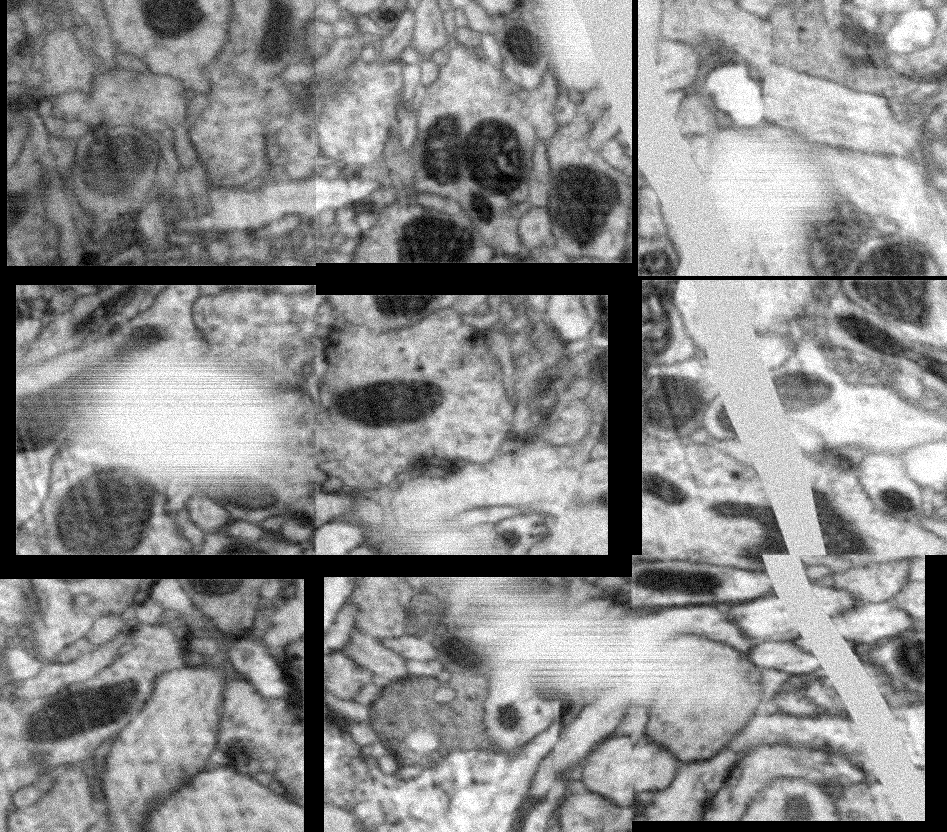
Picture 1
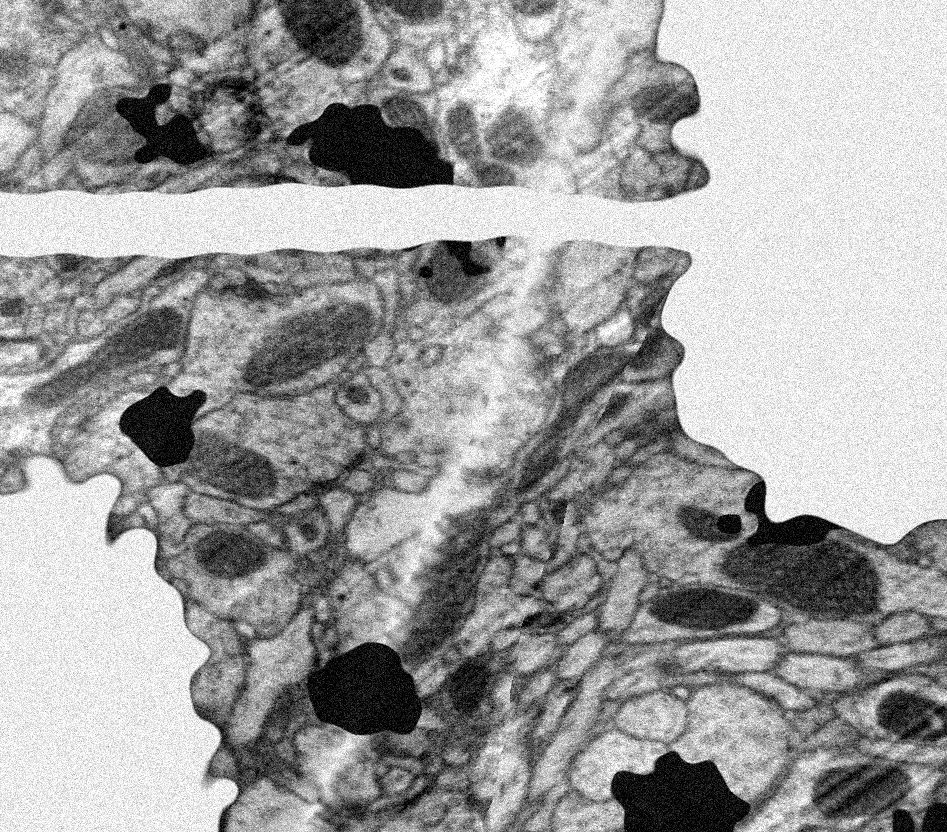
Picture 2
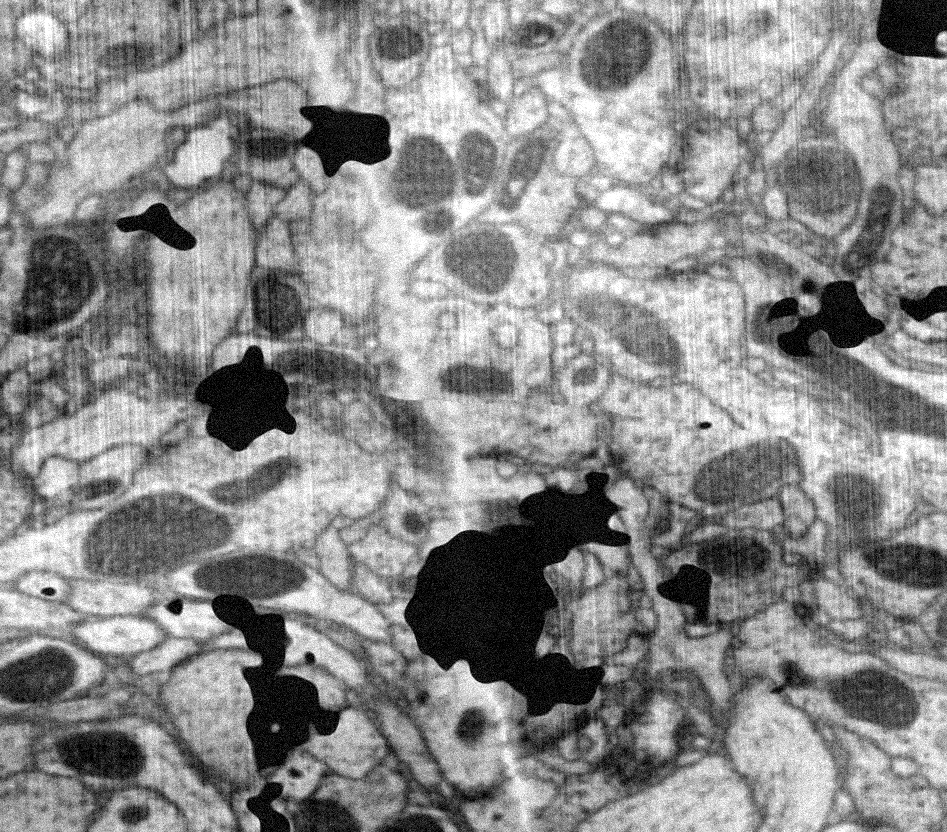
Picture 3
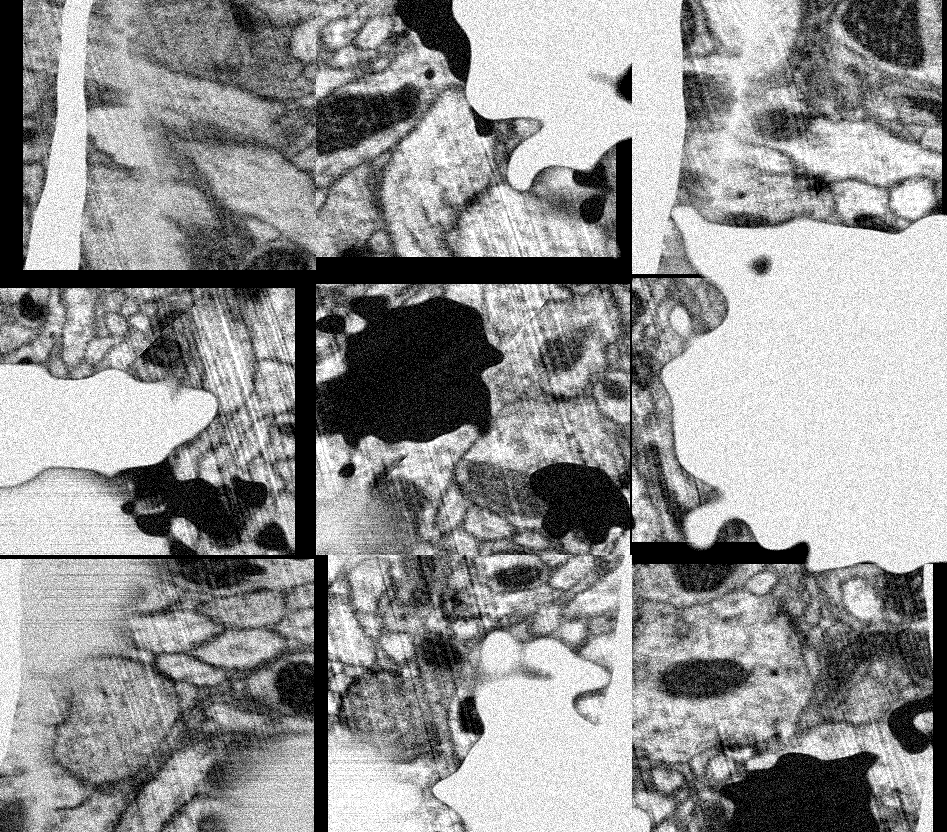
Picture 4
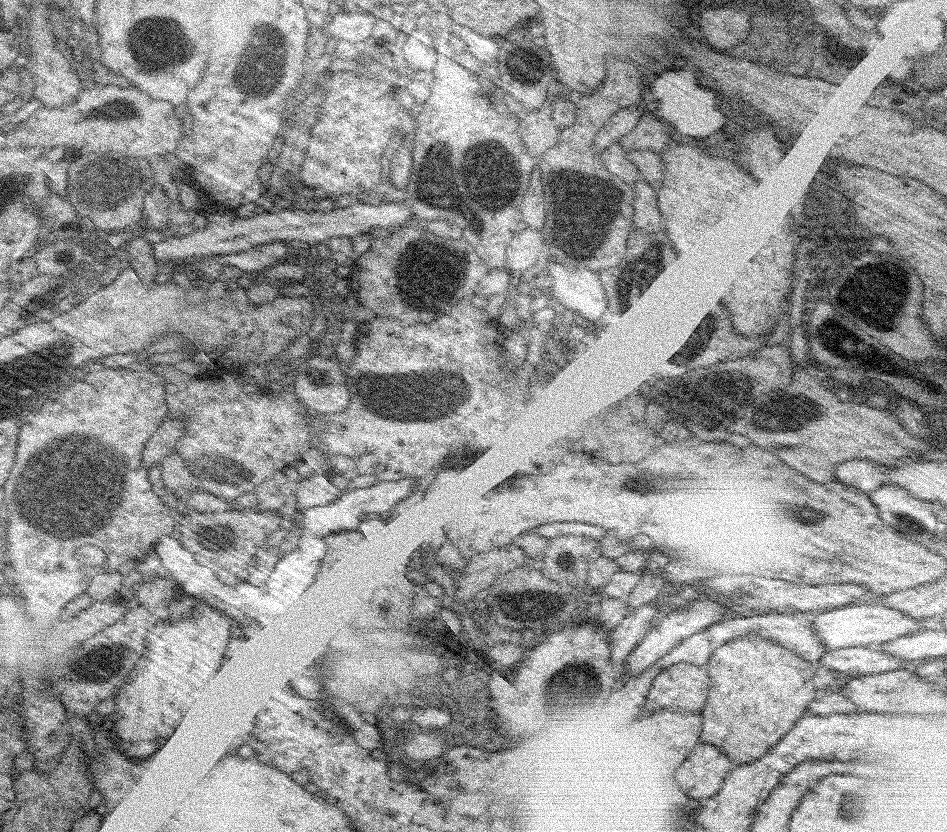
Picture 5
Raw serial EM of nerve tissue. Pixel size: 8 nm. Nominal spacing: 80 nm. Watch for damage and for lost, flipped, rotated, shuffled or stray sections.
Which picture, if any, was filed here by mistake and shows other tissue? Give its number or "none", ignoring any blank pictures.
none

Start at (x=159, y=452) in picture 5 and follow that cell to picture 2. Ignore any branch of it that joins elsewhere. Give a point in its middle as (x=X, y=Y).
(x=167, y=499)

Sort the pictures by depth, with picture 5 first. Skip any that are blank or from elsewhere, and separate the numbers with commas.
5, 1, 4, 3, 2

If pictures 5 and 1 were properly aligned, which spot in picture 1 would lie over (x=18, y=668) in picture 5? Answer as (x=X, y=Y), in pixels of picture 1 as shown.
(x=16, y=710)

